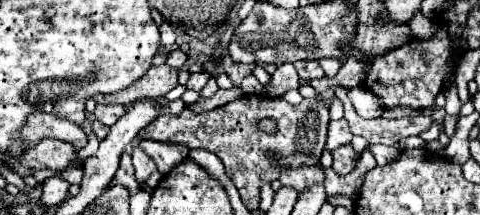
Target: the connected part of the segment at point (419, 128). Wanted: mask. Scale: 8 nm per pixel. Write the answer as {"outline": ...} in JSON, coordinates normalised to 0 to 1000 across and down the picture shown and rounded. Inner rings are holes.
{"outline":[[[702,405],[698,423],[702,460],[719,488],[719,553],[727,563],[731,619],[760,637],[769,665],[794,665],[794,674],[823,674],[844,637],[877,628],[902,581],[898,535],[869,535],[869,544],[842,544],[835,553],[806,553],[790,544],[783,553],[756,553],[735,526],[735,498],[723,460],[723,414]]]}

